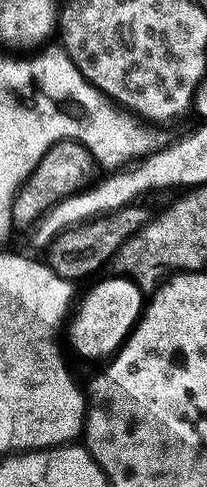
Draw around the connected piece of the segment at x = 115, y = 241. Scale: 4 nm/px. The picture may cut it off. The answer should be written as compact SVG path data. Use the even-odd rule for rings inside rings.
M139 203L127 204L113 212L103 213L99 218L91 218L70 228L65 228L57 236L51 237L47 245L48 256L46 263L51 266L62 278L79 282L83 276L92 276L100 267L107 265L115 256L117 250L131 238L150 219L150 212L139 208ZM52 244L52 245L51 245Z

